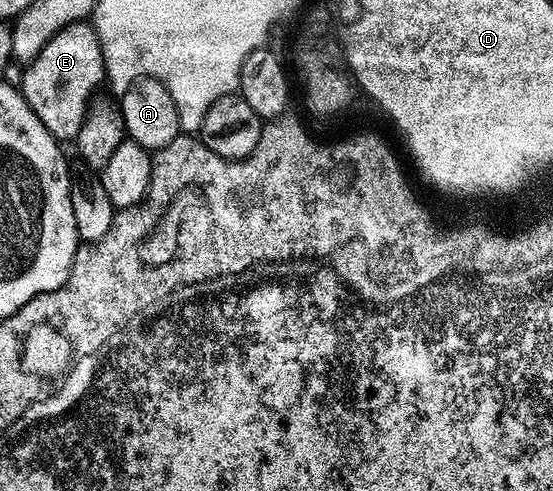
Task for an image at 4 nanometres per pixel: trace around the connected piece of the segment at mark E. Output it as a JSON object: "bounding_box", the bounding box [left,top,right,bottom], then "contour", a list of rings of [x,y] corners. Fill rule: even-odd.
{"bounding_box":[22,21,106,140],"contour":[[[82,21],[62,28],[62,32],[55,34],[46,48],[38,52],[36,59],[27,63],[25,70],[28,71],[24,74],[22,93],[38,120],[57,140],[75,139],[90,113],[88,101],[96,85],[103,83],[106,78],[104,57],[95,25]]]}

